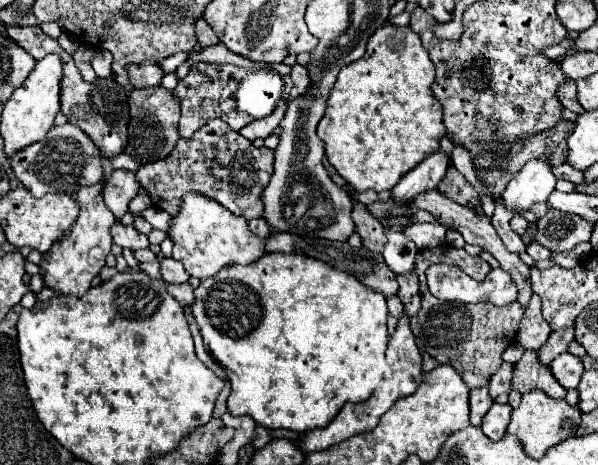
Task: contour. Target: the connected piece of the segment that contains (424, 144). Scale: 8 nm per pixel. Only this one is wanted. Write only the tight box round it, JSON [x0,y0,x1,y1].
[317,24,445,190]

